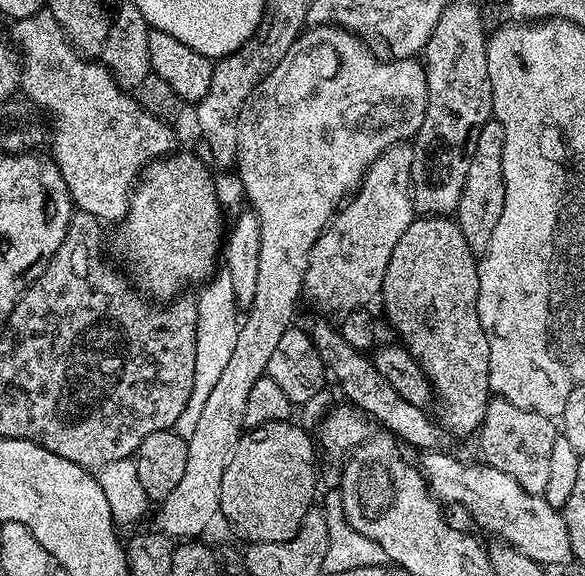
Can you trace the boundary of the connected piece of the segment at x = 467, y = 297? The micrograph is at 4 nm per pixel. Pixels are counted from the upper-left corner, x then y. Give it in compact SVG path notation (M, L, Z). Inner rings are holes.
M420 215L402 231L402 239L398 239L398 247L394 247L394 255L390 255L390 263L386 263L386 275L382 279L379 300L384 301L384 313L392 324L392 329L397 333L399 340L410 355L422 367L422 371L428 377L428 382L434 390L434 417L441 428L452 434L453 438L468 437L479 430L482 419L486 415L486 407L490 400L492 388L490 387L490 343L486 339L486 331L482 331L482 323L478 319L478 257L470 251L466 239L462 239L462 231L455 220L444 215Z

